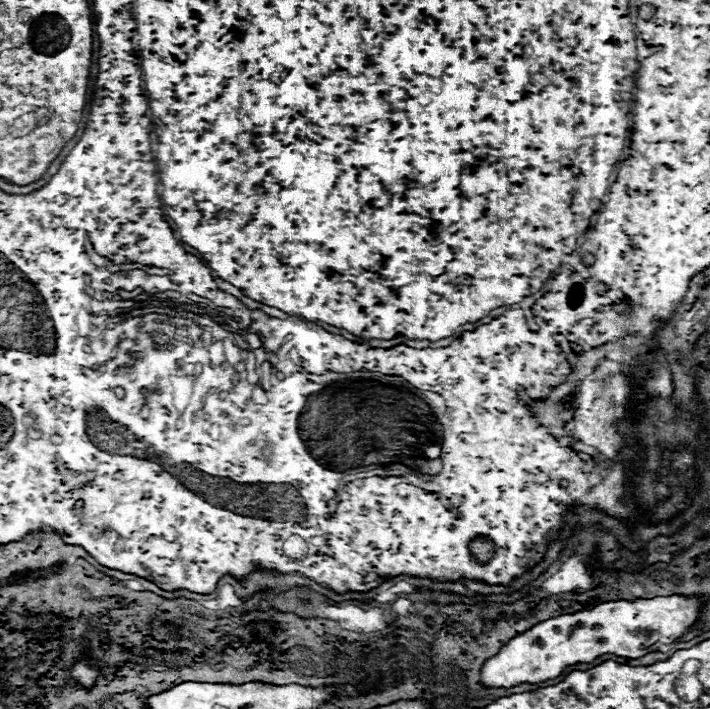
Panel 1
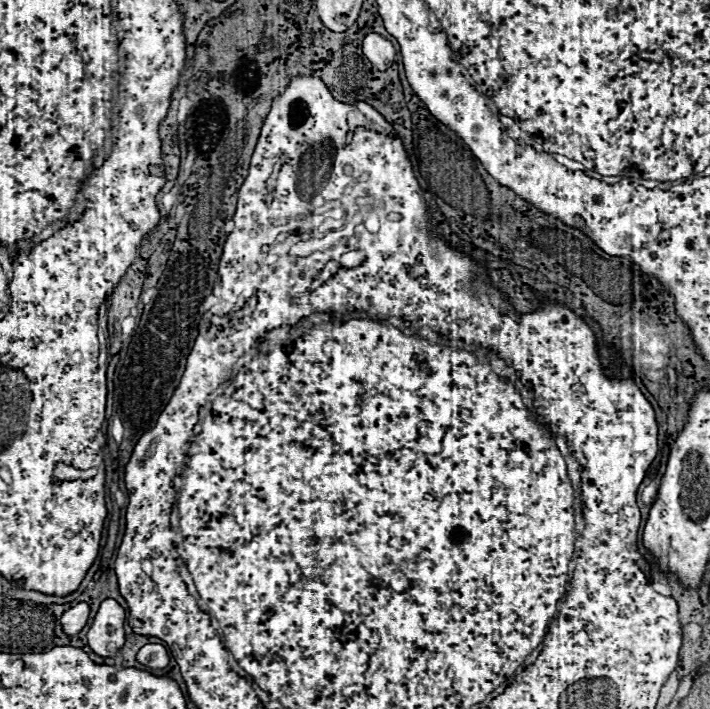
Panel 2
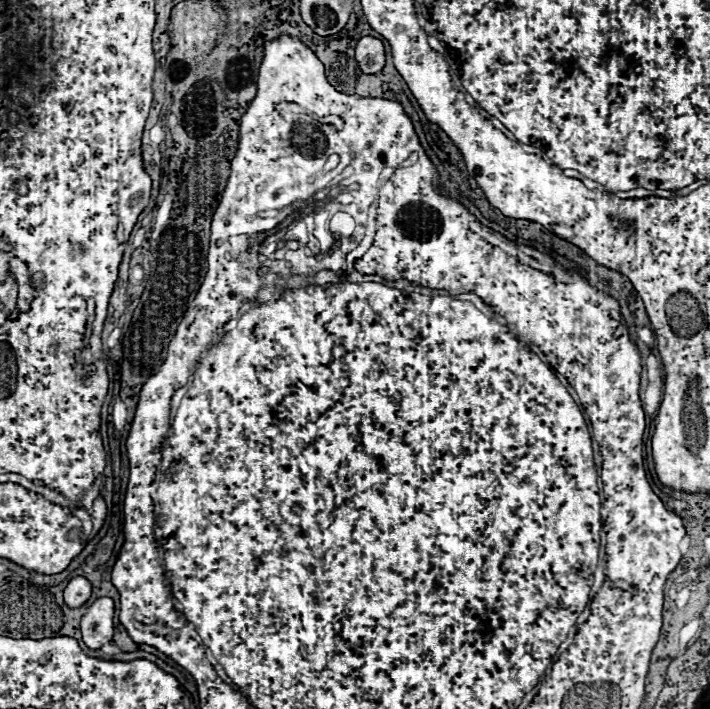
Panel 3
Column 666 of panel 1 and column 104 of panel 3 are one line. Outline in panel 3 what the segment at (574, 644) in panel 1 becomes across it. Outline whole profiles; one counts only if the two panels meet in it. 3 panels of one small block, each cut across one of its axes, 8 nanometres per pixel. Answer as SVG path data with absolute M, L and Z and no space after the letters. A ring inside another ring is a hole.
M108 596L96 598L88 612L80 620L80 630L82 630L82 640L86 642L88 648L98 650L100 646L108 644L112 640L114 632L114 602Z

